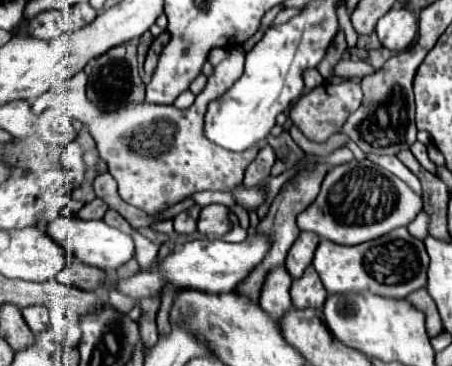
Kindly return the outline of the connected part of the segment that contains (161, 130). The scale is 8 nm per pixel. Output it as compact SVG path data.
M243 45L231 47L227 59L223 59L207 77L207 85L197 95L195 103L183 111L173 105L157 107L151 103L135 103L133 107L125 107L125 111L101 115L101 111L89 103L87 95L81 95L81 123L89 127L93 139L97 141L99 157L107 161L109 173L115 177L123 201L157 215L197 191L217 191L219 185L243 181L243 171L253 161L259 147L233 153L209 143L201 135L207 103L217 99L217 95L223 95L231 83L241 77L243 61Z

